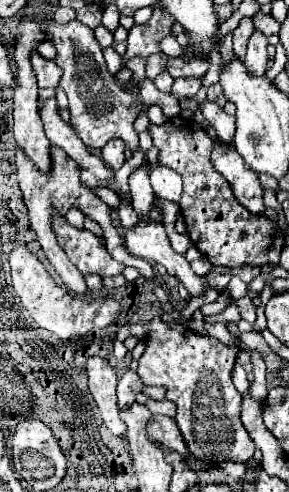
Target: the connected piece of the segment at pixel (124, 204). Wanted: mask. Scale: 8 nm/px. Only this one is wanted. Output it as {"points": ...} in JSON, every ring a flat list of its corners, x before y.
{"points":[[119,195,119,209,117,209,117,213,119,213,119,219,121,219,121,225,123,225,123,227,131,227,131,225,135,225,135,221,137,221,137,213,135,213,135,209,133,209,131,199]]}

